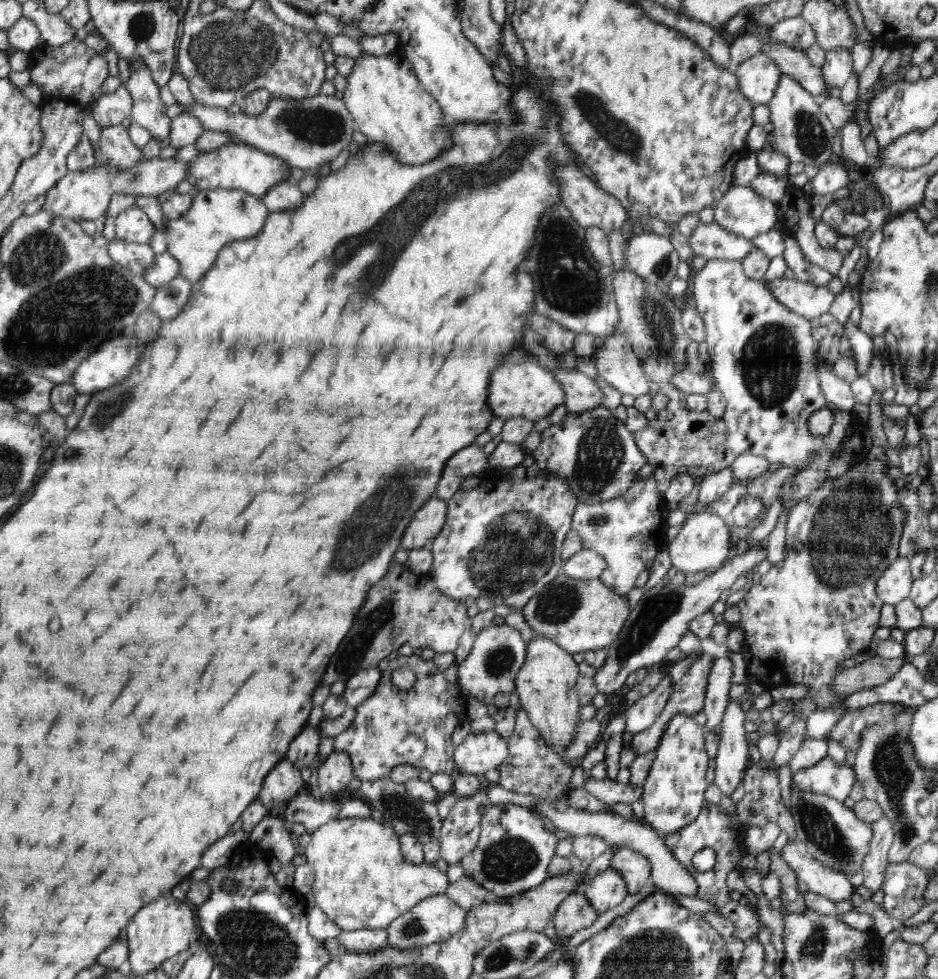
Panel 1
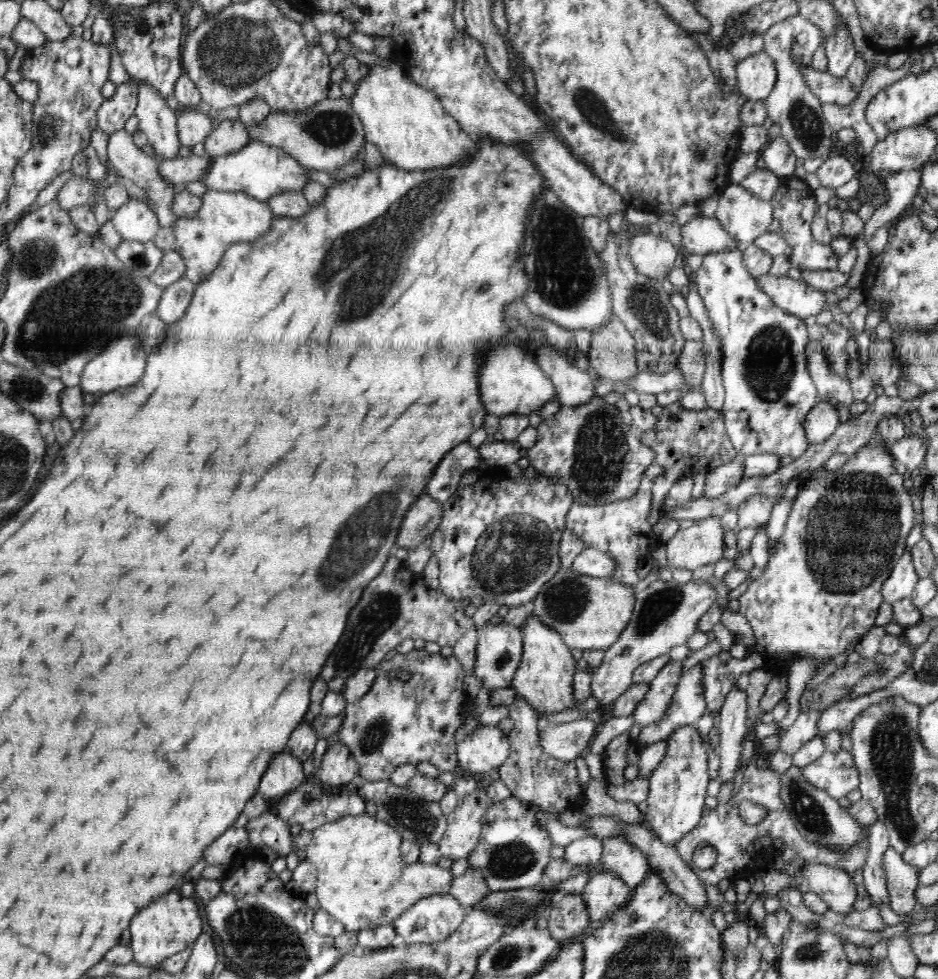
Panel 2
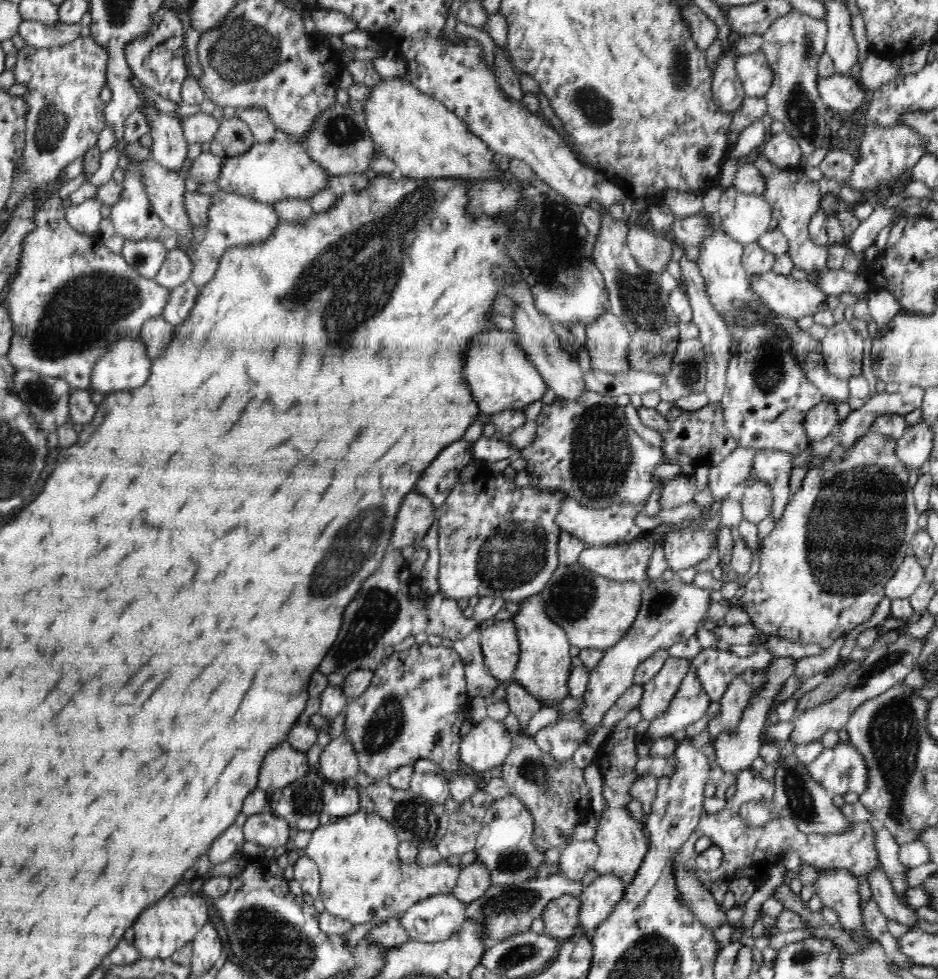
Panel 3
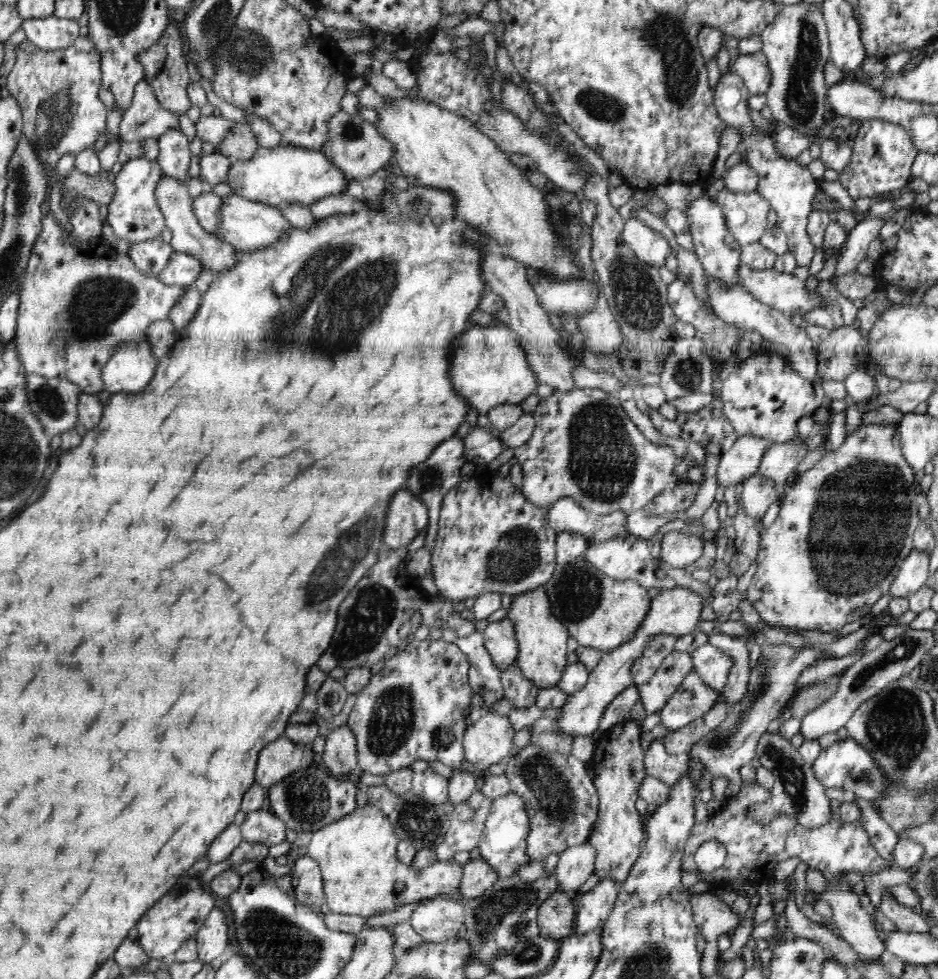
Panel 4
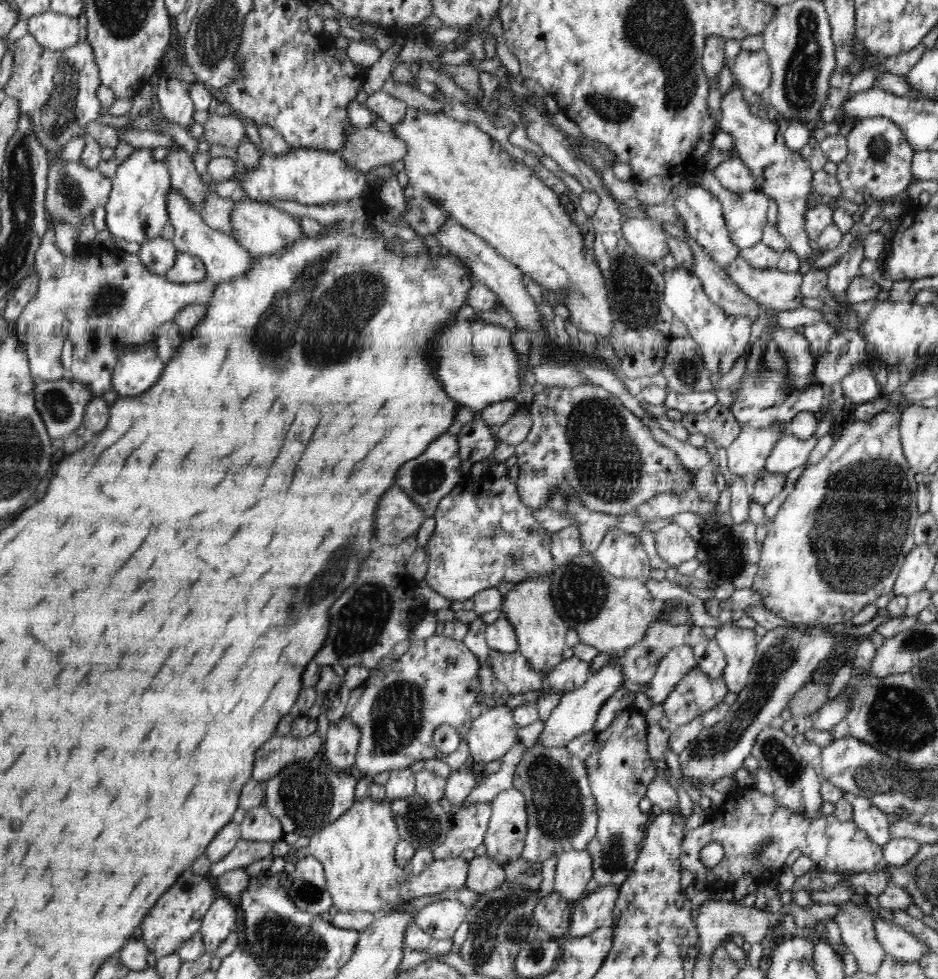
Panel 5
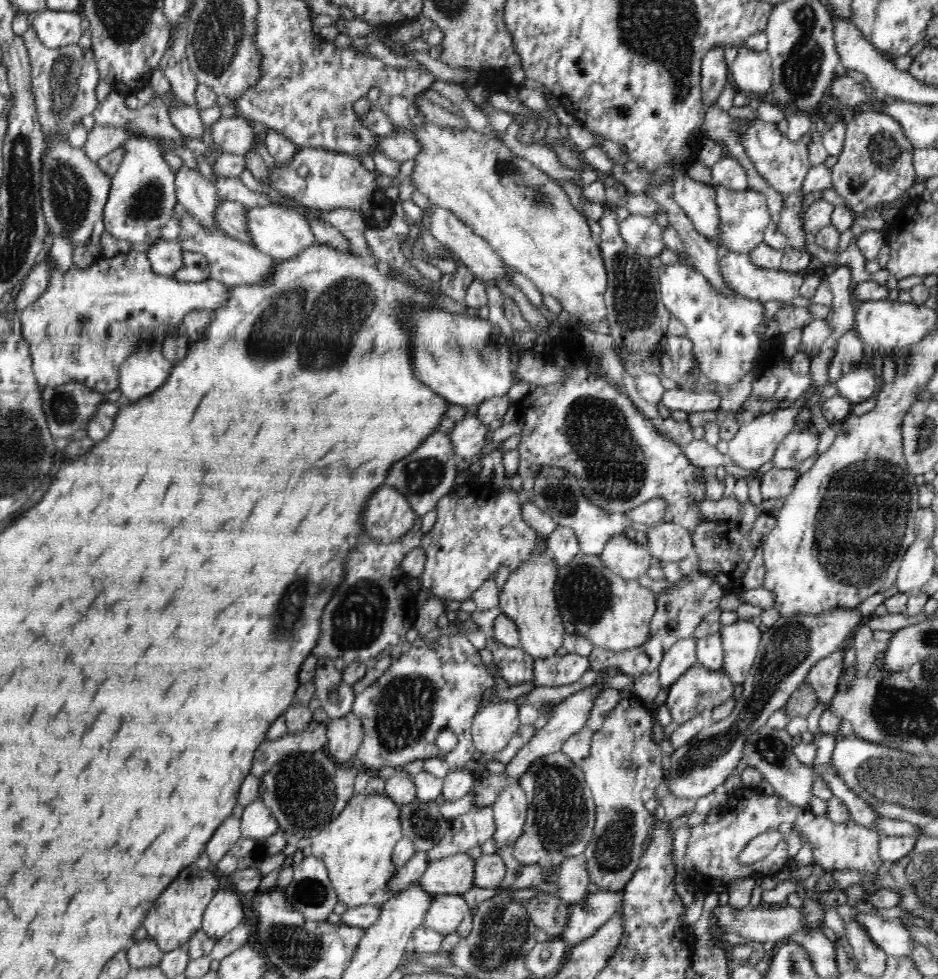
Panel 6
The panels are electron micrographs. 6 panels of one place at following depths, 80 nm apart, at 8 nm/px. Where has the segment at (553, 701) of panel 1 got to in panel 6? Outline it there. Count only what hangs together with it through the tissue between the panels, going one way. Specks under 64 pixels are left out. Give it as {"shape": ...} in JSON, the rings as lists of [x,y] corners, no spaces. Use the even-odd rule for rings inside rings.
{"shape":[[[539,549],[530,561],[510,574],[499,594],[498,606],[501,612],[511,618],[518,628],[520,648],[535,660],[557,656],[565,638],[563,618],[555,597],[558,567],[547,549]]]}

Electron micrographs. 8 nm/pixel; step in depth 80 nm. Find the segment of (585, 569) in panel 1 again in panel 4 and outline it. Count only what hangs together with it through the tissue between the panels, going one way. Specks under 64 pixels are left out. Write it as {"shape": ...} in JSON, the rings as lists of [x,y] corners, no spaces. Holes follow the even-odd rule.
{"shape":[[[629,535],[628,537],[615,537],[611,540],[601,541],[599,544],[588,545],[585,555],[582,559],[590,563],[592,567],[596,568],[600,573],[620,581],[634,580],[637,581],[644,589],[654,589],[655,587],[660,590],[668,590],[668,588],[678,588],[676,582],[671,579],[668,575],[665,579],[659,579],[655,576],[655,562],[653,562],[652,557],[652,542],[649,539],[641,539],[634,535]]]}

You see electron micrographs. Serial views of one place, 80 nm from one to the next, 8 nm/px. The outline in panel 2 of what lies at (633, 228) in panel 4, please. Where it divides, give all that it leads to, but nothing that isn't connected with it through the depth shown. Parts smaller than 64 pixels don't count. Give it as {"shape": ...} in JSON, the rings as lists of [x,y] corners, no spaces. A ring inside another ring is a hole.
{"shape":[[[656,230],[630,236],[630,260],[640,274],[650,279],[665,279],[674,268],[679,253],[677,248]]]}

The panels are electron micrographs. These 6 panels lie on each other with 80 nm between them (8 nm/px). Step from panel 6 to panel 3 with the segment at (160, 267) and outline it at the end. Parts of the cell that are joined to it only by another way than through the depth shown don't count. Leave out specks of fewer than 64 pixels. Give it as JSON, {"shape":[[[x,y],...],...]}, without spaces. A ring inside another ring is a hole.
{"shape":[[[158,239],[143,241],[125,240],[121,255],[133,266],[138,274],[146,278],[154,278],[164,264],[168,250]]]}

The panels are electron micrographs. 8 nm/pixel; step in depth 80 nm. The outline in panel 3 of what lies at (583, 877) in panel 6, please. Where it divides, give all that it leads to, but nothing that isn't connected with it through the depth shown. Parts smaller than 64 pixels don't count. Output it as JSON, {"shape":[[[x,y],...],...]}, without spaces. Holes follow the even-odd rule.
{"shape":[[[592,839],[568,843],[561,849],[559,873],[570,881],[582,881],[586,871],[596,864],[598,854],[598,843]]]}

